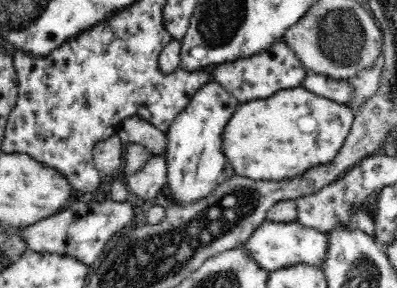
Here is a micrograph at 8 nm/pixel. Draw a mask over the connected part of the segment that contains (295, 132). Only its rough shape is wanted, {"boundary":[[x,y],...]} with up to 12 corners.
{"boundary":[[303,87],[241,103],[235,174],[293,180],[336,160],[349,105]]}

